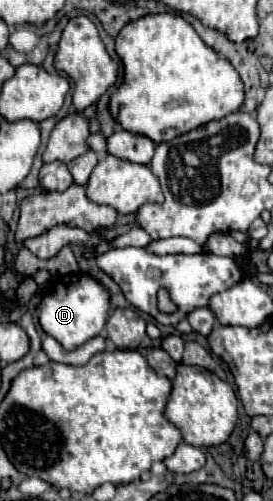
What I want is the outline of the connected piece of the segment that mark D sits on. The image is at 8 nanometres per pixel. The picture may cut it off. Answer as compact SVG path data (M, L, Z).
M74 273L74 275L66 275L64 279L52 281L44 287L38 321L46 335L54 337L68 351L74 351L88 339L100 335L100 331L108 321L108 311L110 311L108 287L96 281L88 273Z

